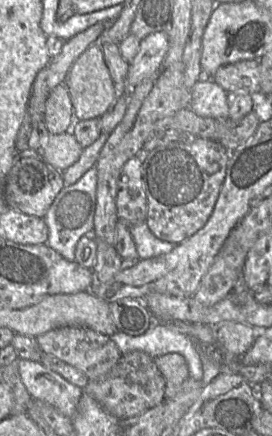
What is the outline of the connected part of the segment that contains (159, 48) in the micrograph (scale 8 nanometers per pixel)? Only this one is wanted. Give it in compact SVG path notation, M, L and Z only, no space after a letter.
M154 32L140 40L139 51L129 63L127 88L133 88L142 80L153 76L168 51L168 38L164 32Z

